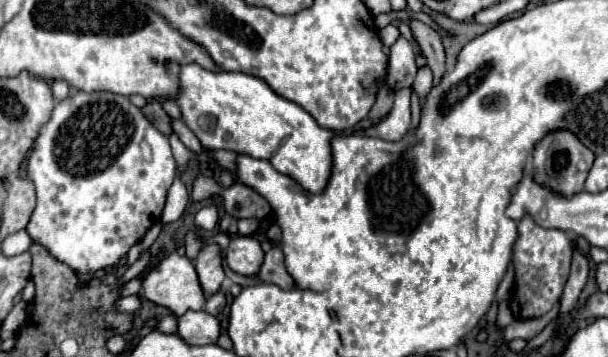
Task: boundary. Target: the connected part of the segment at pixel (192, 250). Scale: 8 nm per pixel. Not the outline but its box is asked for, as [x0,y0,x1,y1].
[185,231,201,257]

